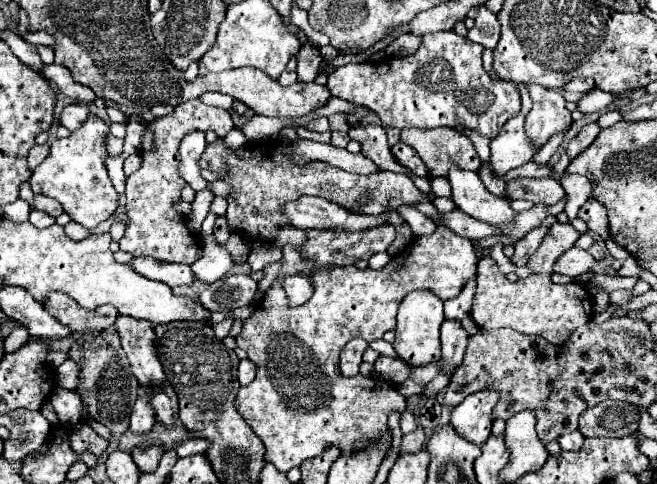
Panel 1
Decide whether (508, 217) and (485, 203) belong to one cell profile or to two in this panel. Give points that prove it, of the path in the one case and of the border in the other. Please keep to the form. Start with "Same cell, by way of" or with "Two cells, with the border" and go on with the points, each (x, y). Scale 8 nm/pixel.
Same cell, by way of (495, 212)

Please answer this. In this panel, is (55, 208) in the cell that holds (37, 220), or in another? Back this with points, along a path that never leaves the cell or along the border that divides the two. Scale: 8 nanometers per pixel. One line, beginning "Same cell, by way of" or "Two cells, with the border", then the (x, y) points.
Two cells, with the border (32, 208), (45, 212), (47, 215), (53, 216), (55, 219)

